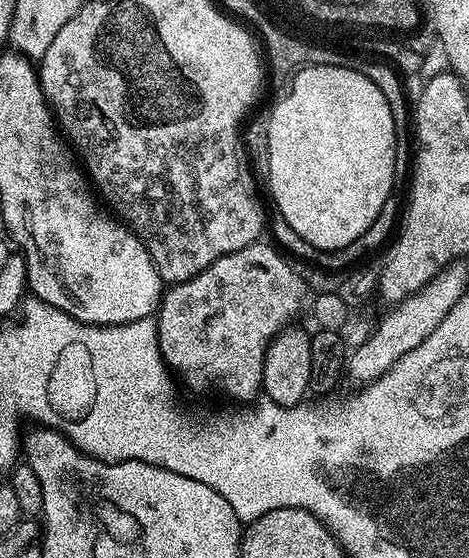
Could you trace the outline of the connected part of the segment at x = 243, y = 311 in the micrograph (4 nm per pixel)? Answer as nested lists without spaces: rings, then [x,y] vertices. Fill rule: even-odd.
[[[263,244],[241,247],[241,251],[217,259],[205,271],[193,275],[193,279],[172,285],[163,294],[155,317],[159,350],[181,385],[183,380],[184,387],[195,393],[207,393],[215,388],[235,401],[254,402],[261,393],[264,353],[277,334],[294,322],[291,320],[303,305],[303,281],[295,274],[292,262],[274,244]]]

